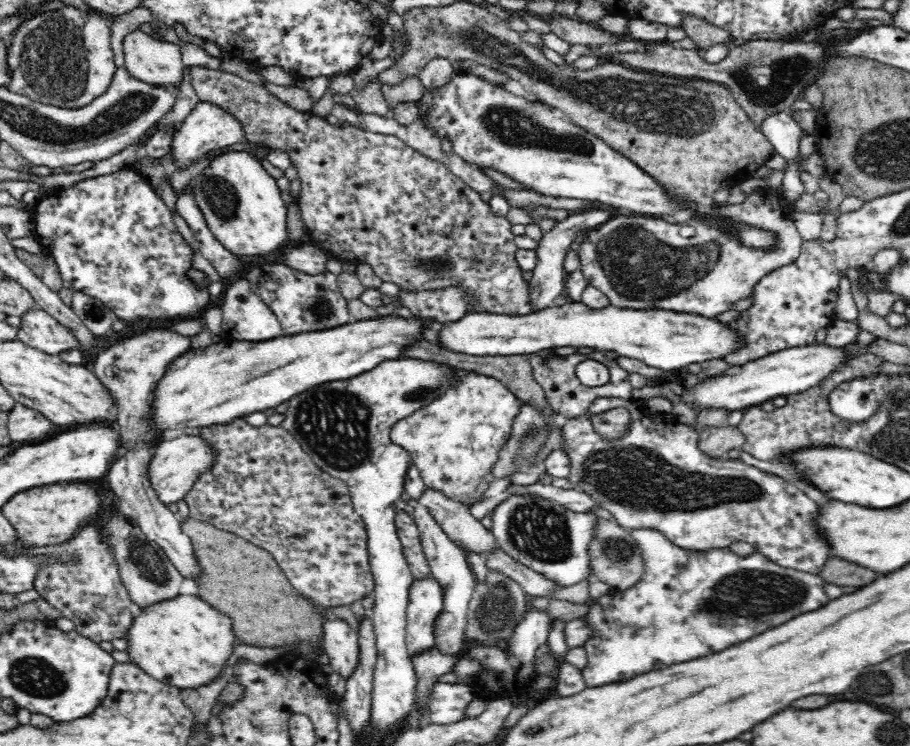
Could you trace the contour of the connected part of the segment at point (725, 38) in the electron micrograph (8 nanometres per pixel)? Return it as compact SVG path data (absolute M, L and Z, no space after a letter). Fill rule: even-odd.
M686 18L682 22L682 29L686 31L688 38L694 43L696 51L701 53L708 51L716 45L728 45L731 47L734 42L731 42L731 37L728 32L708 24L700 18Z

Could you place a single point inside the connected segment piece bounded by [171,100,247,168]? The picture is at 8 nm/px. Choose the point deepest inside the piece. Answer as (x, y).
(209, 128)

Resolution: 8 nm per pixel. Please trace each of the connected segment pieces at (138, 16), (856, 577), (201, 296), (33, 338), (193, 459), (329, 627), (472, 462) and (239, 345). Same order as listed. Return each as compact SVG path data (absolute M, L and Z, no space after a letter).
M139 6L126 14L111 18L111 46L117 70L125 67L123 41L126 34L144 29L145 25L151 20L151 17L149 10Z
M830 558L824 566L822 566L822 572L820 576L826 580L826 582L832 582L832 584L838 584L838 586L866 586L870 584L872 580L876 580L876 574L866 570L866 568L860 568L856 564L848 564L848 562L842 562L838 558Z
M122 169L115 174L106 174L106 176L98 176L98 178L78 182L78 184L68 189L58 189L55 192L49 192L39 198L38 202L33 205L32 217L34 221L33 235L41 244L44 253L49 253L57 262L62 279L72 281L73 290L84 292L84 294L102 300L108 308L127 323L132 323L138 318L194 319L201 315L201 310L206 311L214 303L206 286L197 286L187 277L188 270L192 268L192 248L178 231L172 218L172 213L166 208L162 199L155 194L150 188L149 182L140 173Z
M34 308L21 317L20 327L17 328L17 339L51 355L79 348L73 333L39 308Z
M182 435L172 440L162 440L154 449L148 466L148 478L160 501L169 505L184 499L196 480L214 468L214 460L216 449L200 435Z
M326 617L321 624L321 629L323 630L322 648L324 648L324 653L330 657L329 664L334 671L348 680L349 676L355 671L358 661L360 660L357 633L344 619L337 618L332 619Z
M454 369L453 381L446 390L437 399L394 423L390 438L394 444L408 452L426 487L438 489L451 499L470 507L481 499L482 492L488 488L487 482L483 480L496 460L497 450L510 432L513 418L518 414L521 404L522 401L501 380L474 370Z
M396 314L380 315L380 318L352 320L341 327L329 328L323 331L303 332L297 335L282 335L278 338L250 342L248 340L224 339L212 343L203 349L190 349L188 352L174 358L168 365L164 376L156 383L153 397L148 409L149 429L156 436L154 442L161 440L166 430L200 430L232 424L254 412L264 412L268 408L280 406L293 396L300 394L319 384L335 380L348 380L370 372L378 364L386 360L400 360L404 350L414 342L424 338L424 330L433 327L441 329L442 324L422 319L418 316L404 318Z

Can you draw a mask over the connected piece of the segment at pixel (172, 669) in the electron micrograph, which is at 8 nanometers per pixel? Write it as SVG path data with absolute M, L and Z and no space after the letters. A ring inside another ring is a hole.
M176 596L150 608L137 608L138 616L126 631L126 654L138 668L169 685L181 688L201 687L217 677L234 646L232 622L196 596Z

